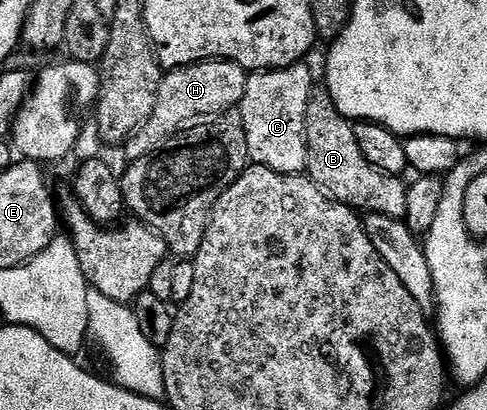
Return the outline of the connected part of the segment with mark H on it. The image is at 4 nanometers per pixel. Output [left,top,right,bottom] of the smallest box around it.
[126,60,248,160]

